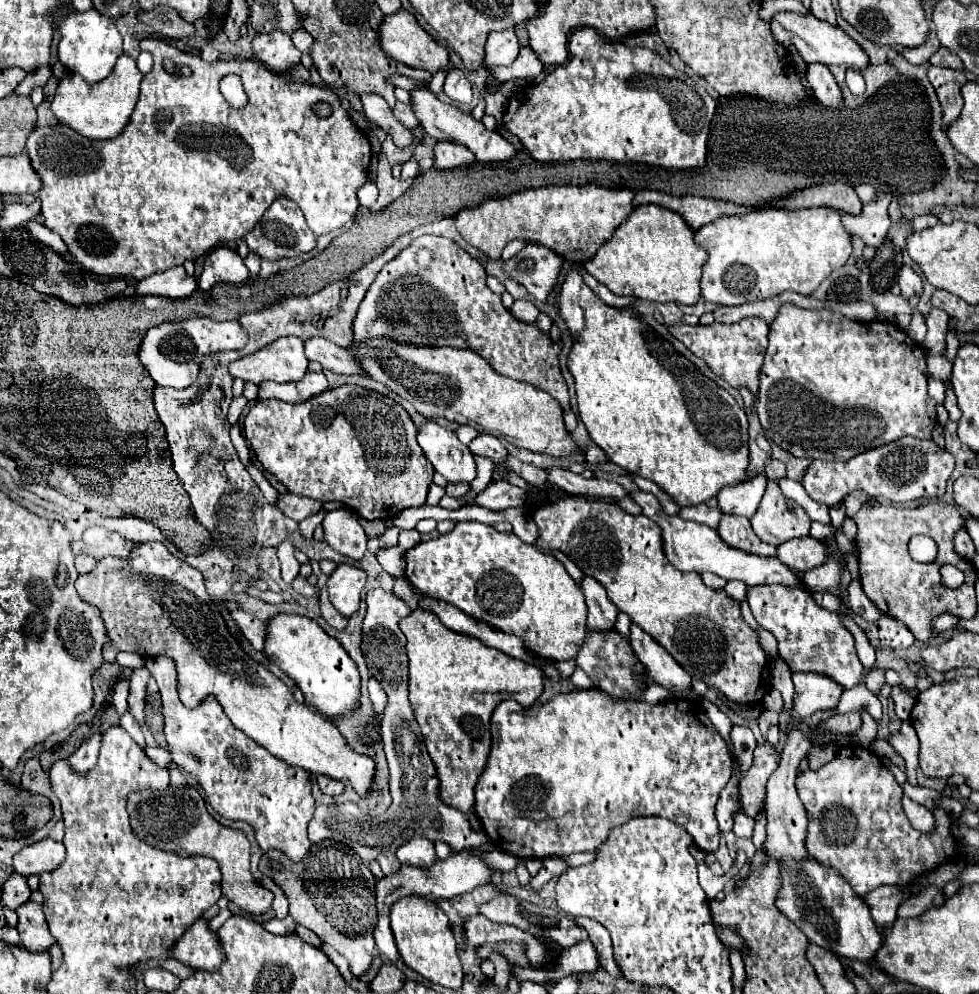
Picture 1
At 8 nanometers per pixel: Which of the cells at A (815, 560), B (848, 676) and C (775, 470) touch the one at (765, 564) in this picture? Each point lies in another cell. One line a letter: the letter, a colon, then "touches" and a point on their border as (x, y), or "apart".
A: touches (785, 564)
B: touches (775, 583)
C: apart

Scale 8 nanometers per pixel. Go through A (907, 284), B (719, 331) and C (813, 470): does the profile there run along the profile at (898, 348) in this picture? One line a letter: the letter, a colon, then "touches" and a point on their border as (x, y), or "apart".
A: apart
B: touches (763, 359)
C: touches (872, 449)

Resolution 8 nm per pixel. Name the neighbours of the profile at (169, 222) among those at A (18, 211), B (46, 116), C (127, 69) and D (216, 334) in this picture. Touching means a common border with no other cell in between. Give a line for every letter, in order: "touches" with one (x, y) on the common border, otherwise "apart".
A: touches (40, 207)
B: touches (47, 126)
C: touches (119, 132)
D: apart

